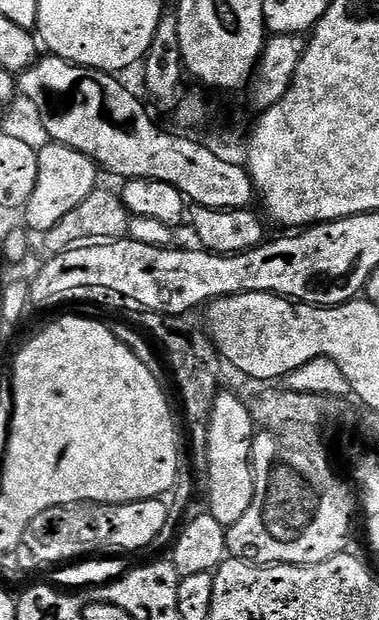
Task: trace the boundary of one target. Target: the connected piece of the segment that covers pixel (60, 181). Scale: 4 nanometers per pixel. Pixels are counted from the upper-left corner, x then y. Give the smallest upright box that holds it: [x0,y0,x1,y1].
[22,143,98,235]

